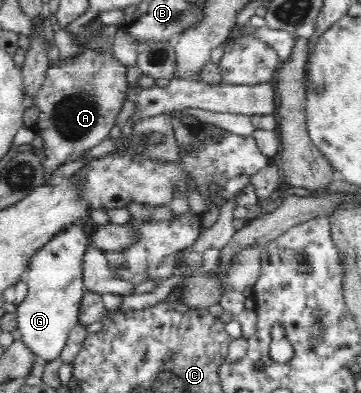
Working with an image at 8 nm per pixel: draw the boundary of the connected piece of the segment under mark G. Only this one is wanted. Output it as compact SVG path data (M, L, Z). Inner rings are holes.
M81 226L69 227L61 233L57 233L51 241L36 251L28 265L29 279L23 288L27 292L26 298L18 305L16 310L18 328L21 333L21 341L33 352L35 360L43 360L46 364L61 356L67 344L72 329L78 325L78 315L82 303L84 290L84 255L89 247L90 234L81 229Z

